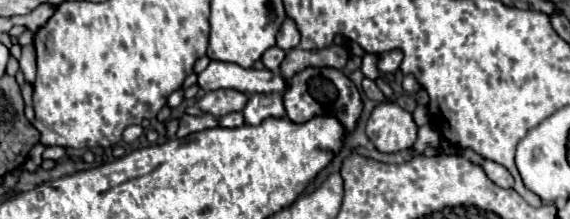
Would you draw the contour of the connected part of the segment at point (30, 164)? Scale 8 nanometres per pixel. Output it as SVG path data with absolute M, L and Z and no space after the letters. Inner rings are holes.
M38 143L33 147L30 152L28 159L25 161L23 169L26 171L30 171L30 173L34 173L36 169L38 169L43 161L42 153L46 149L46 146Z

